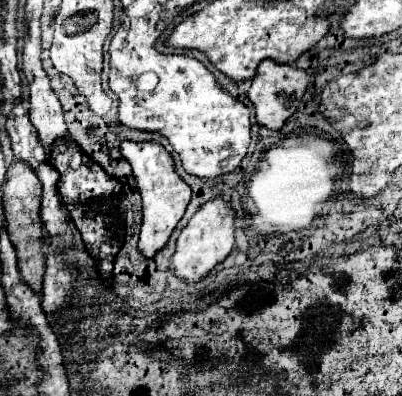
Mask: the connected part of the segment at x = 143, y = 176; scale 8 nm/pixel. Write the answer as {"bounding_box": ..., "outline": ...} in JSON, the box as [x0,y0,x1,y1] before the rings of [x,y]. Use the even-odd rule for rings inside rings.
{"bounding_box":[119,140,191,256],"outline":[[[123,140],[119,150],[121,150],[123,158],[129,160],[137,188],[143,198],[143,224],[141,224],[141,232],[139,232],[139,250],[145,256],[155,256],[155,252],[165,246],[173,228],[177,226],[177,222],[185,214],[185,208],[191,200],[191,188],[175,172],[175,164],[173,164],[171,154],[159,142]]]}

